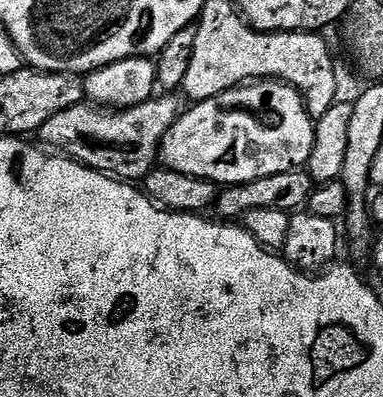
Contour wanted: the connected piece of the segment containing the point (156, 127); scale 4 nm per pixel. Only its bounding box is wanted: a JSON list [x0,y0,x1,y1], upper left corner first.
[36,96,180,180]

